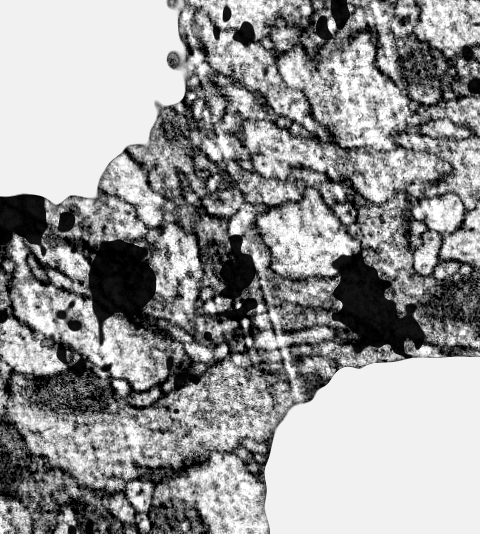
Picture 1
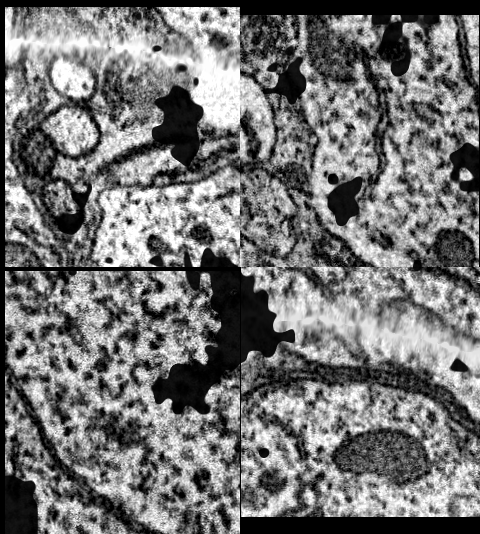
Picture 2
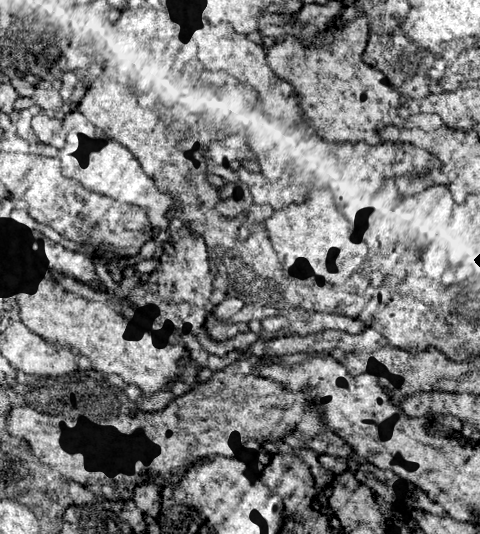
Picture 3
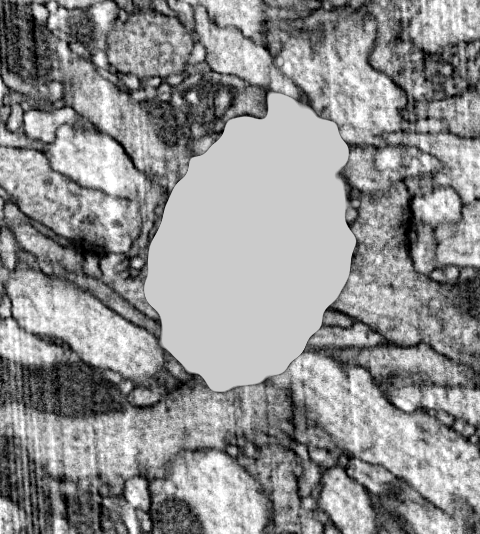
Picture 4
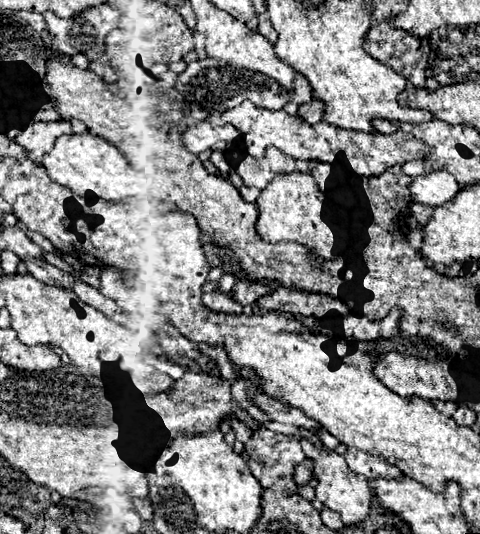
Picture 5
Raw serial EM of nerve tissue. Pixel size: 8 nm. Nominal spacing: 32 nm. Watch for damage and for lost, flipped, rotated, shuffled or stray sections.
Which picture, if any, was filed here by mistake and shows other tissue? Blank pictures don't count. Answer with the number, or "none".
2

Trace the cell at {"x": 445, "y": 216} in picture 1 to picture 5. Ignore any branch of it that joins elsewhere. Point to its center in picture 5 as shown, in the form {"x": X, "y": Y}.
{"x": 441, "y": 187}

